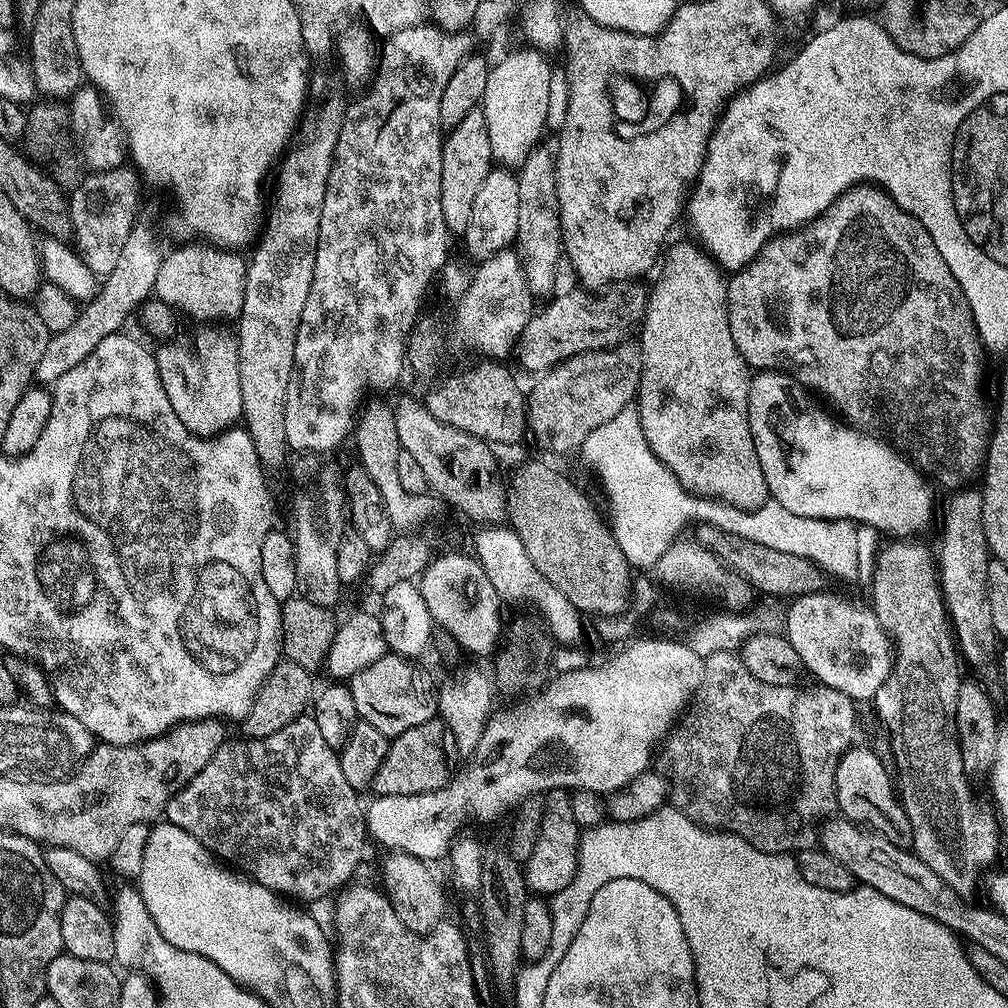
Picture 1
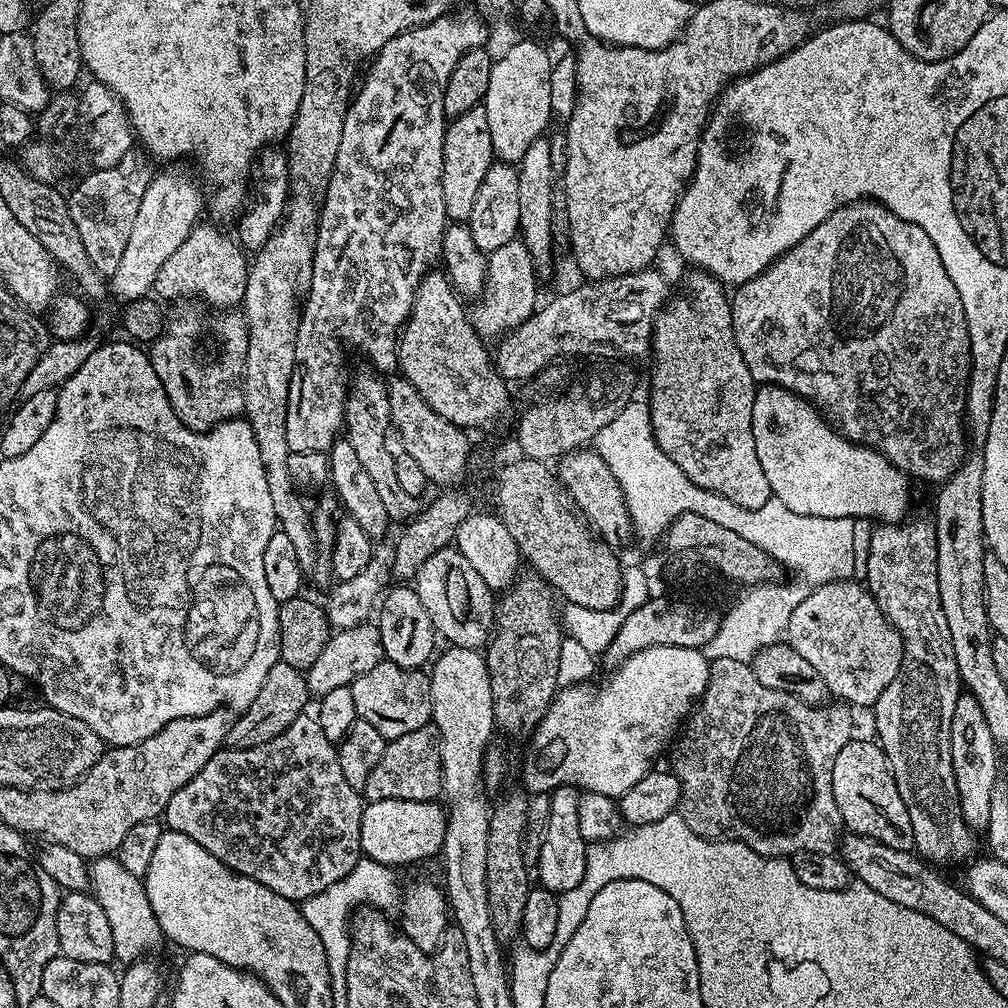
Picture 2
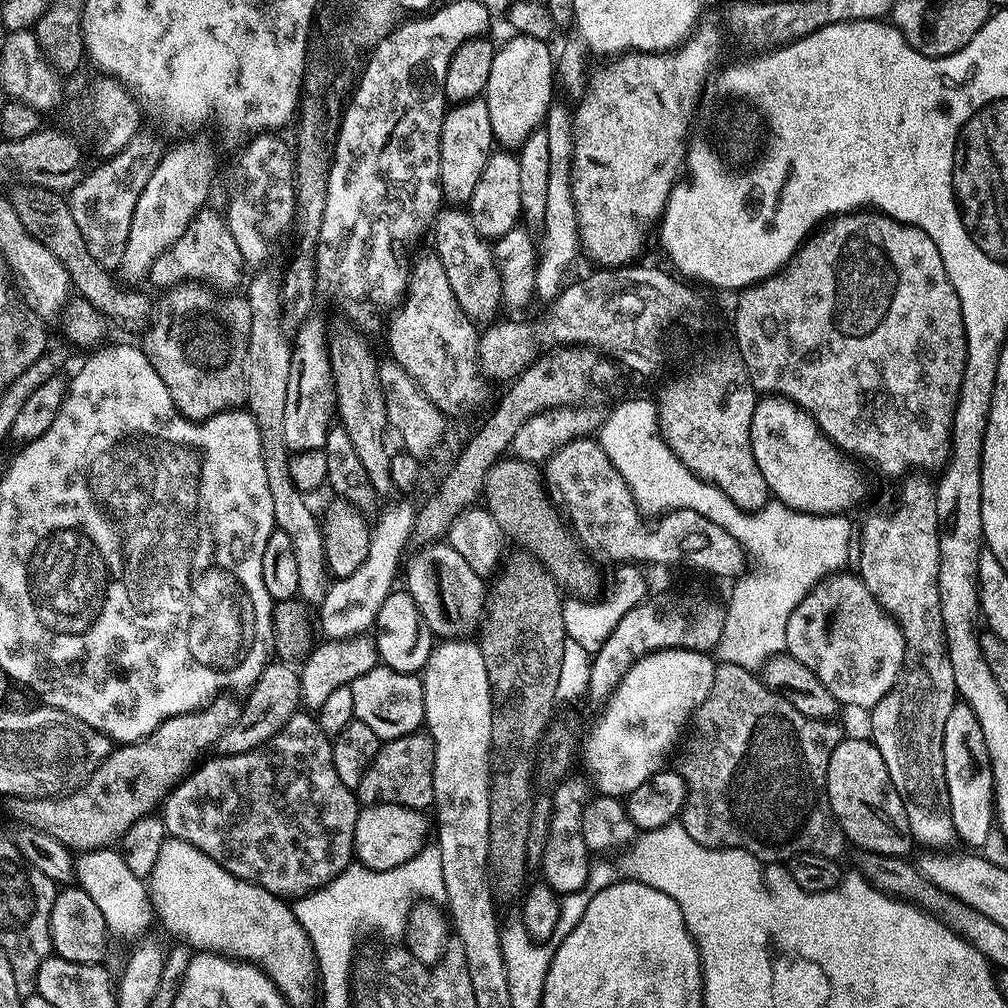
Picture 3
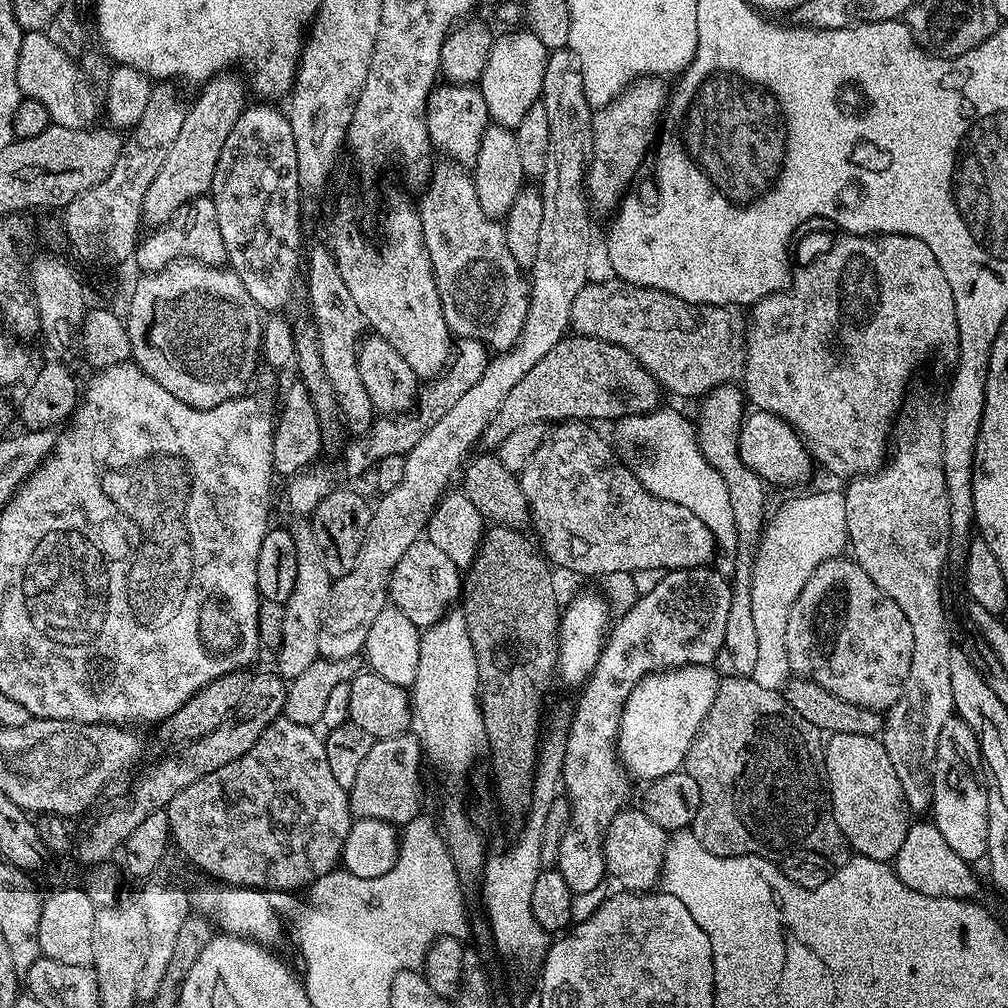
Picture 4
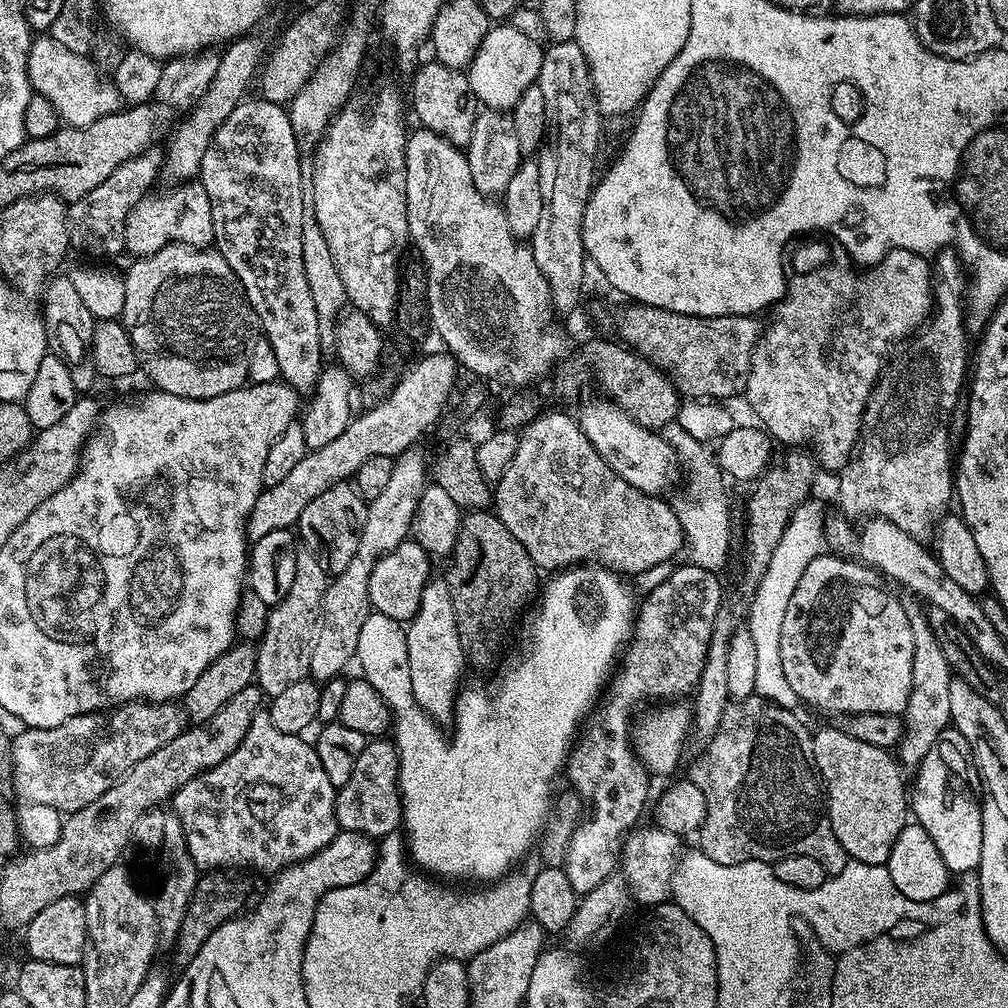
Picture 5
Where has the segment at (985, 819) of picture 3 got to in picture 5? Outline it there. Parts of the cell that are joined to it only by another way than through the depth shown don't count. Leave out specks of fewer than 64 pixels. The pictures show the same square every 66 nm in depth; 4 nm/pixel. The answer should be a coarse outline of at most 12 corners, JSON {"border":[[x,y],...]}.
{"border":[[947,727],[915,769],[910,812],[949,873],[982,858],[970,742]]}

